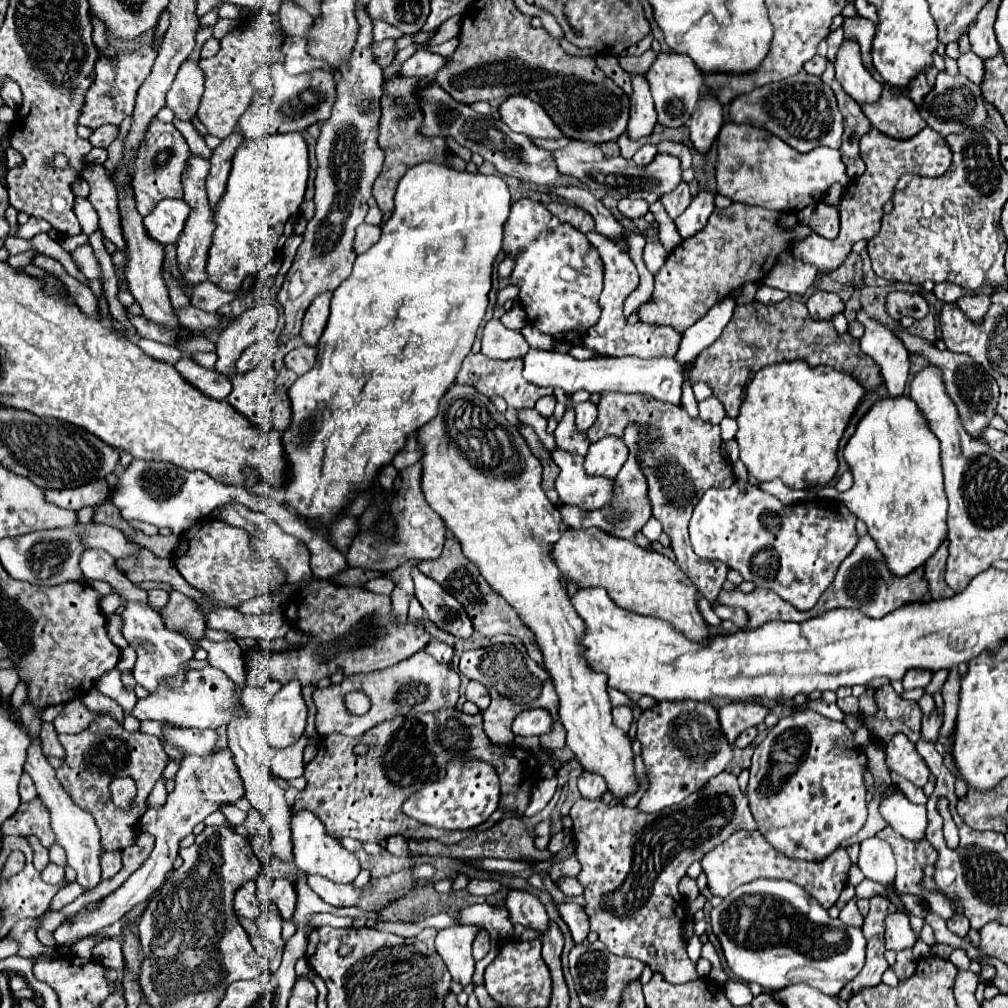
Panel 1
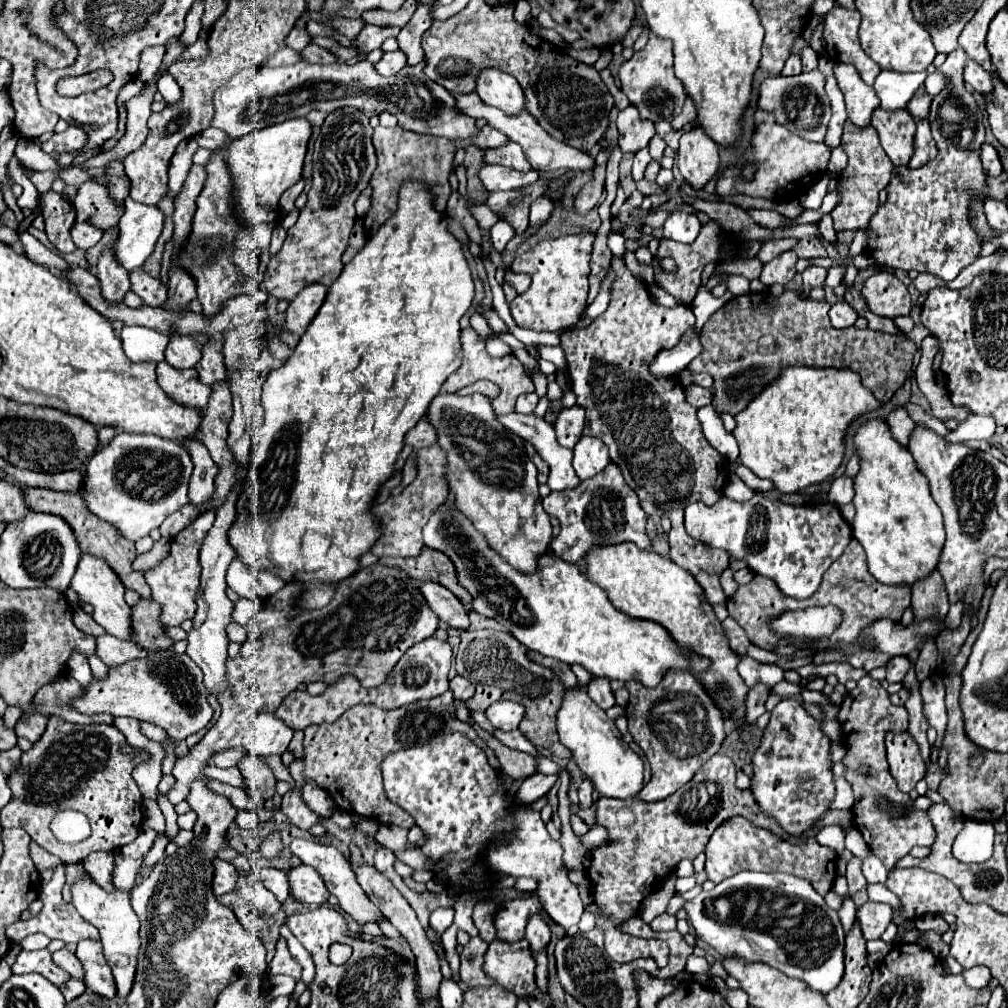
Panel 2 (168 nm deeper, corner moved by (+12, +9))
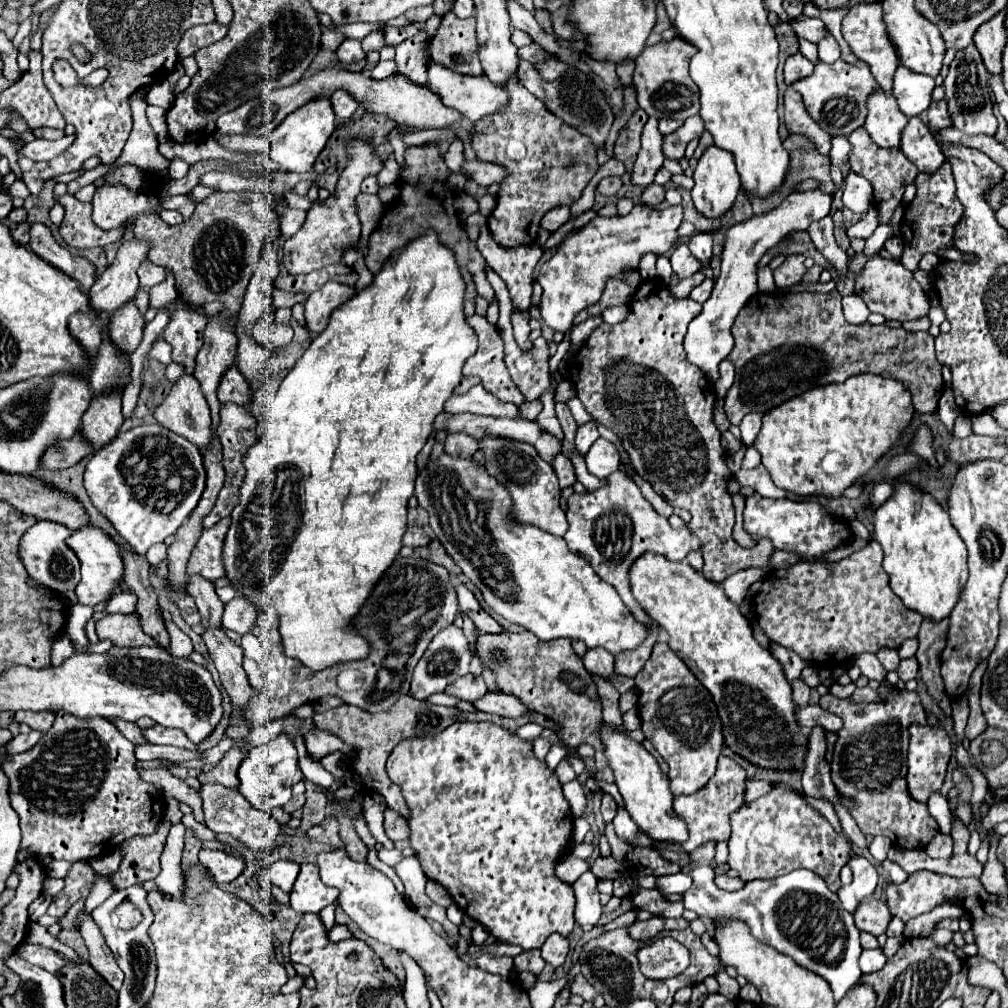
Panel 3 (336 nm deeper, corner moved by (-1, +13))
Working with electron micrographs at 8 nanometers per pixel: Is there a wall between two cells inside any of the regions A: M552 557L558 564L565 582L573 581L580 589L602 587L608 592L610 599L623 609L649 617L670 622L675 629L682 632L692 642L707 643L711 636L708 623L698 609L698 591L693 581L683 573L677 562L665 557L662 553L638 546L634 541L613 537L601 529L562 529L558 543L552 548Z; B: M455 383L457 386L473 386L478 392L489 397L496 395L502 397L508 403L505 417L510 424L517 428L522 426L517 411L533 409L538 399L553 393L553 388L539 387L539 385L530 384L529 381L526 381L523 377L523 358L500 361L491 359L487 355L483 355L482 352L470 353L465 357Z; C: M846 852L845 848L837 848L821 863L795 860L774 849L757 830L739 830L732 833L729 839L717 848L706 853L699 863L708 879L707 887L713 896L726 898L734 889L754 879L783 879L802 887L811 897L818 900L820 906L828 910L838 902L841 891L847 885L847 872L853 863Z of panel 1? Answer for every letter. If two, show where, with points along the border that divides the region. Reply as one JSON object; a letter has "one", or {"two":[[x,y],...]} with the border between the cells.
{"A":"one","B":"one","C":"one"}

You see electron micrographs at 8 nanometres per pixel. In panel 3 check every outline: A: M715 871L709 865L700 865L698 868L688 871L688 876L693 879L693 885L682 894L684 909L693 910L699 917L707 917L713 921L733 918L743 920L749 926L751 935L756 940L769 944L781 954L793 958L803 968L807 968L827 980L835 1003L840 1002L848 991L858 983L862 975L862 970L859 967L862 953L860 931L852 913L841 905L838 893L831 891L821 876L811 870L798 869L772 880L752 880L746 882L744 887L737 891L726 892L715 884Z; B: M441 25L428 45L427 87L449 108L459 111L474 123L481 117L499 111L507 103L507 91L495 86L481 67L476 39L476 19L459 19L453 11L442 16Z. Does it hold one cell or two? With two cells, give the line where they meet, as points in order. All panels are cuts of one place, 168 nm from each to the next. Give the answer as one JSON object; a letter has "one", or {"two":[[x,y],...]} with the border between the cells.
{"A":"one","B":{"two":[[430,54],[434,61],[444,64],[455,71],[475,75],[483,74]]}}

